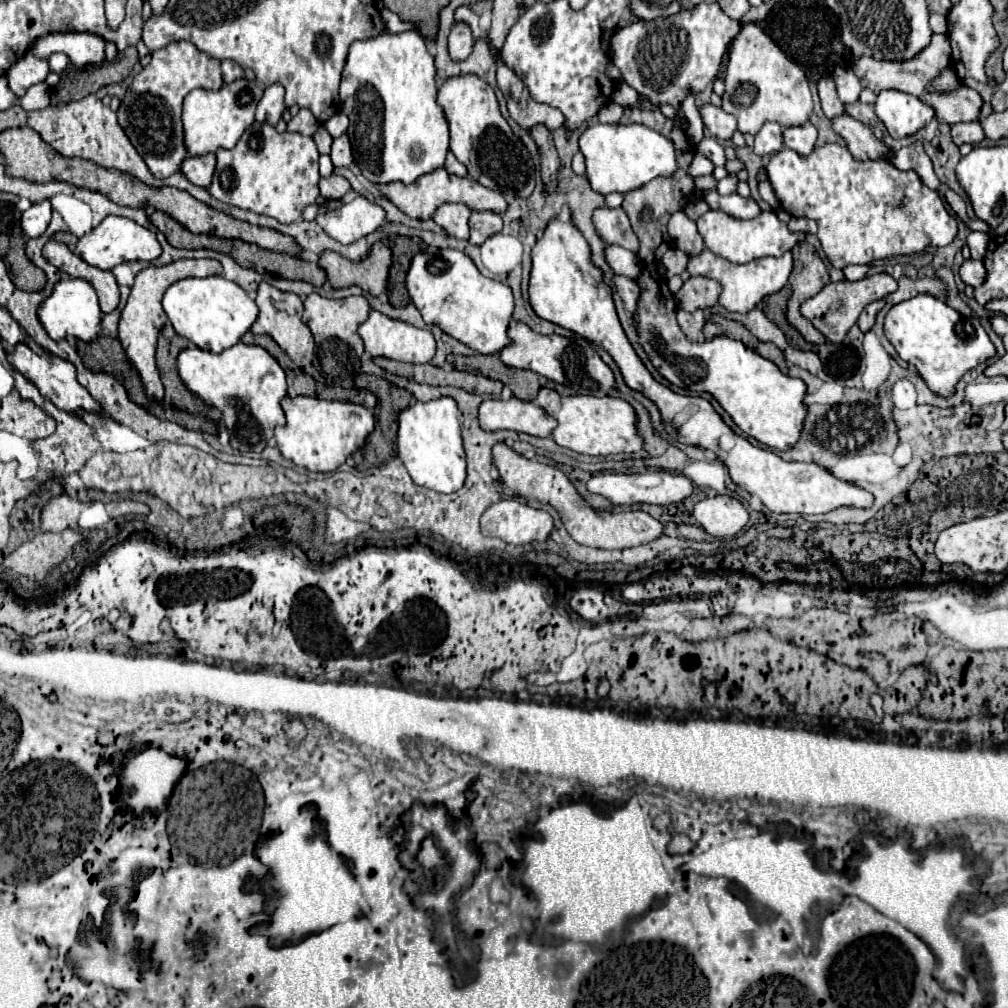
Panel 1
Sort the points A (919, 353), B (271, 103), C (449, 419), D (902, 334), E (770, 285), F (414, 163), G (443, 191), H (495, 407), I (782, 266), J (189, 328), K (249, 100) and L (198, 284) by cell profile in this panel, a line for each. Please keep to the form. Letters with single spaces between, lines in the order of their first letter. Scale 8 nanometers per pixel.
A D
B
C
E I
F
G
H
J L
K

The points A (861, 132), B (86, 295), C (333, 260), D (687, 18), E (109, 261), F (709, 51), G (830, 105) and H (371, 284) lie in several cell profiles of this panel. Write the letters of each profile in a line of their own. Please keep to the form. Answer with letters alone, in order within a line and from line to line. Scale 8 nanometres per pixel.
A
B
C H
D F
E
G

